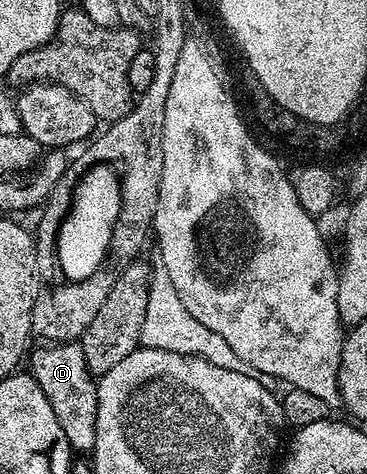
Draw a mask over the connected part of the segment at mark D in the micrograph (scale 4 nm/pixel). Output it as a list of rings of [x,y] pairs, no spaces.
[[[79,342],[40,345],[40,348],[34,351],[31,352],[33,355],[30,374],[34,377],[34,381],[38,381],[38,389],[46,393],[46,401],[50,401],[50,406],[54,408],[54,417],[58,417],[58,425],[62,425],[62,433],[66,433],[66,441],[73,452],[91,452],[96,440],[97,380],[87,367]]]

